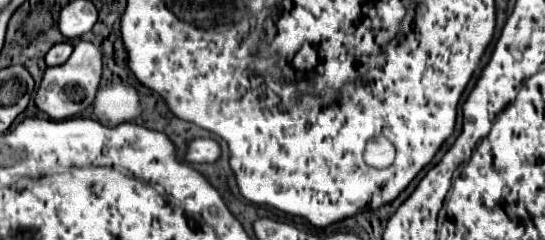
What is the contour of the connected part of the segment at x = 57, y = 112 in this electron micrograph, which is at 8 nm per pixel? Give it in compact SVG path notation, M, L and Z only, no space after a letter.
M79 41L71 57L63 65L45 69L45 75L35 95L37 109L47 113L51 119L69 119L83 113L95 99L95 93L101 81L101 67L103 67L101 51L89 41Z

